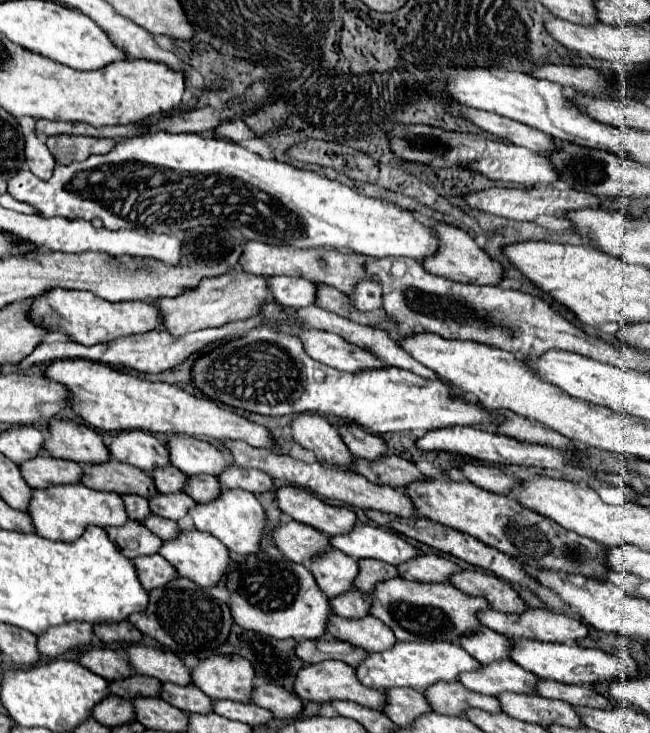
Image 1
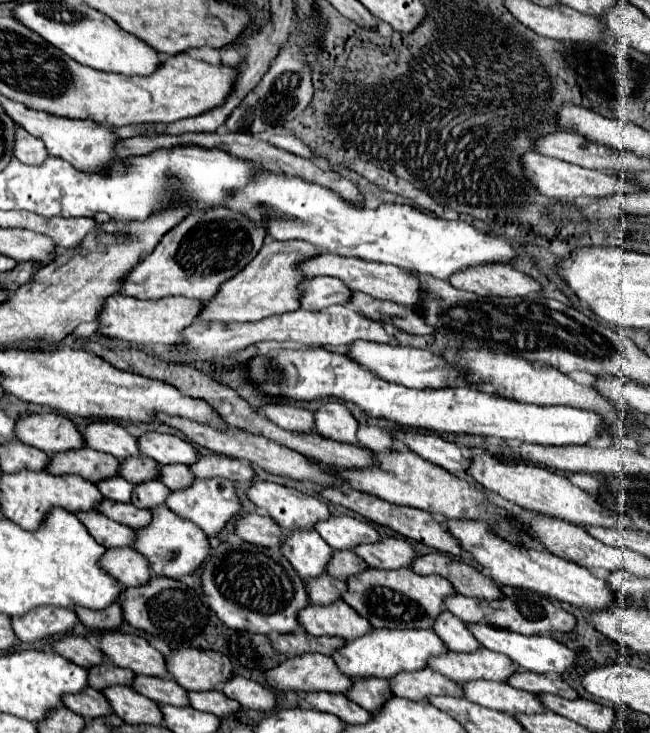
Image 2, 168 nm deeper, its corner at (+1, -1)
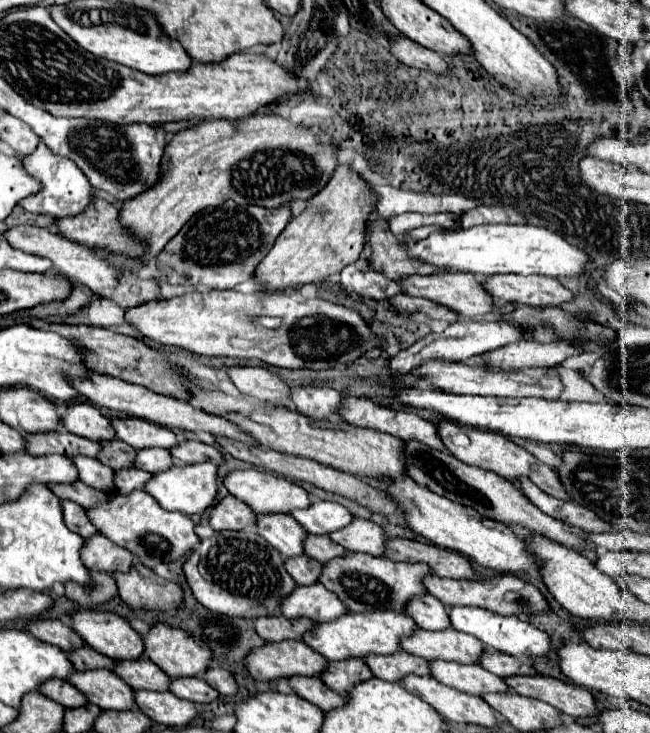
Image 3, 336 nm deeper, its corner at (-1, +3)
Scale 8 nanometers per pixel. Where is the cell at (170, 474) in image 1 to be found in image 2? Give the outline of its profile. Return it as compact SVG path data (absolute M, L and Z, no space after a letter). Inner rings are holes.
M144 455L122 459L120 467L118 467L120 477L124 477L126 481L130 481L134 485L156 479L156 471L158 471L158 463L154 459L144 457Z

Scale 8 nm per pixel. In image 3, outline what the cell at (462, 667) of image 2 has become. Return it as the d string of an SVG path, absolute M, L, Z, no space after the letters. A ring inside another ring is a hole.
M418 629L412 637L402 639L402 649L426 661L442 659L442 661L470 665L470 663L478 663L484 645L472 635L454 629L446 629L446 631Z

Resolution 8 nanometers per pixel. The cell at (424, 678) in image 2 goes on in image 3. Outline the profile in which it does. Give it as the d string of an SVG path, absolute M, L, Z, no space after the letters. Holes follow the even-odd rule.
M398 651L394 655L368 655L366 663L374 671L374 677L388 683L400 683L408 675L430 677L428 661L424 661L422 657L414 657L406 651Z

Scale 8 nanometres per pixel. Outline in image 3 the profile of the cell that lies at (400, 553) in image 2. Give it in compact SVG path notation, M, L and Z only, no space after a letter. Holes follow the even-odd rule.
M356 517L348 527L334 531L330 535L332 541L340 543L348 551L360 551L360 553L370 553L374 557L384 557L386 555L386 543L388 537L384 529L368 519Z

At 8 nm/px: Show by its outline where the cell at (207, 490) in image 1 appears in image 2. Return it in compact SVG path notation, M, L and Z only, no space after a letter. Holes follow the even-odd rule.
M172 463L172 465L160 465L158 467L158 479L172 491L184 489L194 481L192 471L188 471L186 465L180 463Z

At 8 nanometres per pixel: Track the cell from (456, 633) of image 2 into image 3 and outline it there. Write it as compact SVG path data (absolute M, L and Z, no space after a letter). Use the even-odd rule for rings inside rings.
M430 593L412 599L408 603L406 611L408 611L408 615L412 615L416 625L422 629L440 631L440 629L450 627L450 617L446 615L446 607Z

